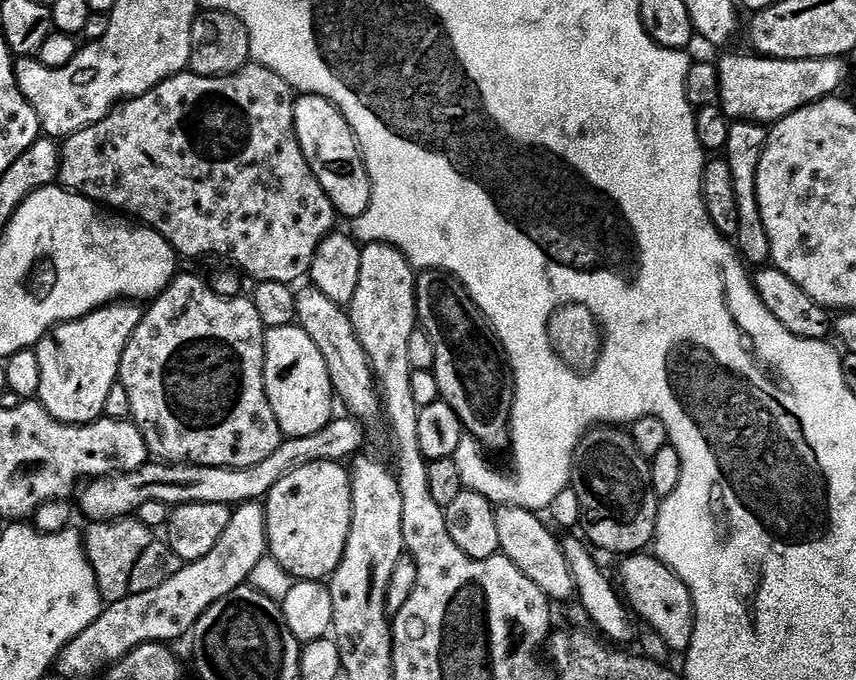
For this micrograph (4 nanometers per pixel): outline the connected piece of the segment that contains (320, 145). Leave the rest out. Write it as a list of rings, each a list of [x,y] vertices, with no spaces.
[[[304,94],[294,104],[294,126],[300,149],[308,158],[308,165],[326,190],[330,202],[341,217],[355,218],[370,206],[372,183],[360,155],[360,145],[352,134],[346,118],[326,98]]]

